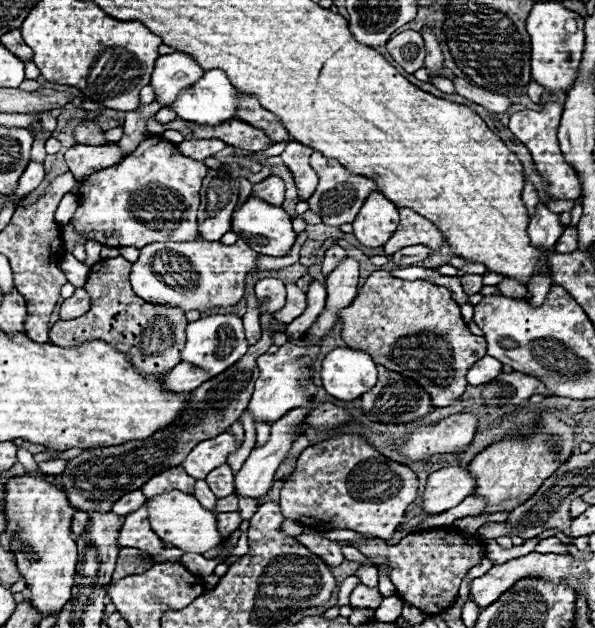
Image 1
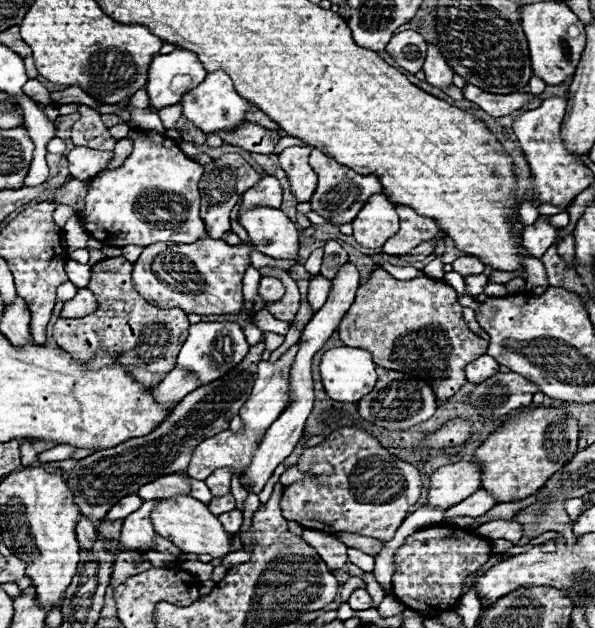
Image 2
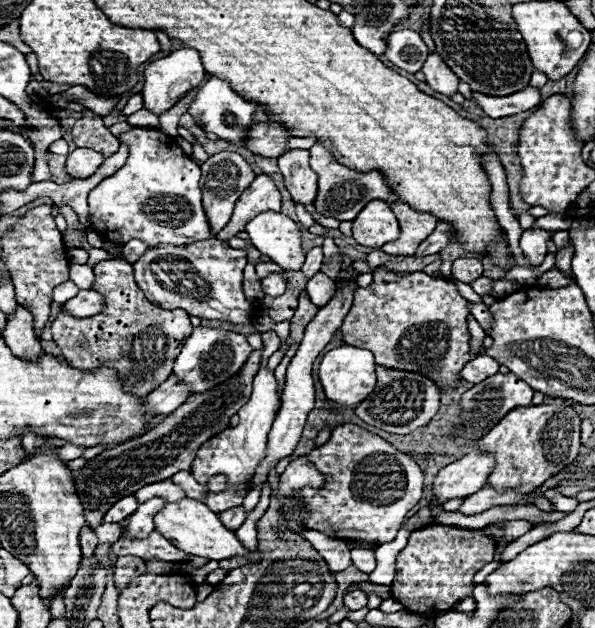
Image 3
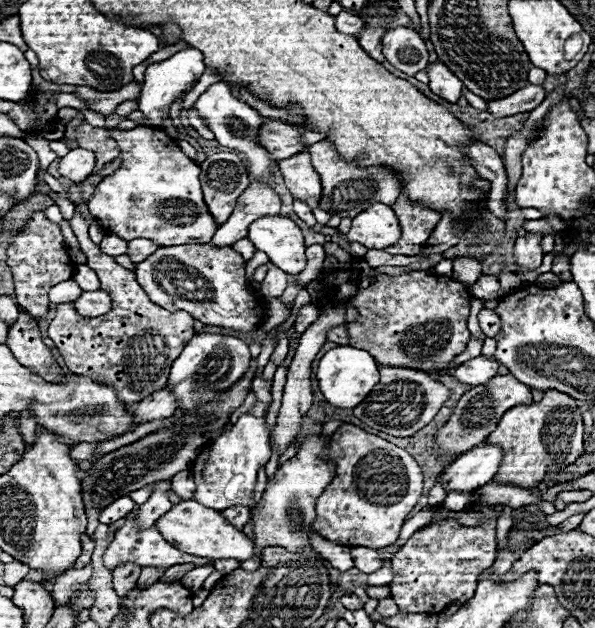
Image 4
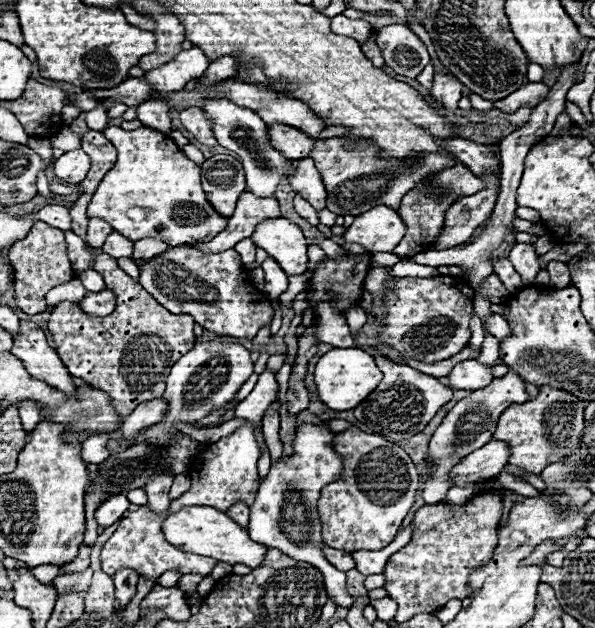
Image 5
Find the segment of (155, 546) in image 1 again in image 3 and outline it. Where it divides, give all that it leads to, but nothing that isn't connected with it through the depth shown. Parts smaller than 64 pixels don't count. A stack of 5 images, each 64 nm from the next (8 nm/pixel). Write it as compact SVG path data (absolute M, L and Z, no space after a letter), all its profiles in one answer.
M150 498L144 504L140 504L140 508L128 518L128 524L126 524L128 536L146 538L154 530L156 512L160 512L160 508L164 508L164 504L166 504L164 498Z

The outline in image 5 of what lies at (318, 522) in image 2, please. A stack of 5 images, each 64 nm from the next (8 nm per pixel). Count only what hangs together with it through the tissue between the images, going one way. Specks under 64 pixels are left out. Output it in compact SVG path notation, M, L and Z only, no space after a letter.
M356 426L338 432L334 450L344 458L344 476L328 484L318 500L324 544L336 550L380 550L388 546L418 492L418 472L410 456L384 436L366 434Z

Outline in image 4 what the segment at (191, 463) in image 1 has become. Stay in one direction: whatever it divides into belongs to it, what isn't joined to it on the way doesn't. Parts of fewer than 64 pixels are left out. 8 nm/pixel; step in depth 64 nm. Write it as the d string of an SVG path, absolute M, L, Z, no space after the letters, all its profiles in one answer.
M256 376L252 382L252 390L258 396L256 406L250 414L240 416L240 420L234 424L230 432L224 432L214 444L206 446L194 460L192 476L196 482L194 500L214 508L224 510L230 506L250 506L254 508L254 486L256 486L256 472L262 464L270 458L270 446L268 446L268 430L266 430L266 410L272 402L270 386L262 380L262 376Z

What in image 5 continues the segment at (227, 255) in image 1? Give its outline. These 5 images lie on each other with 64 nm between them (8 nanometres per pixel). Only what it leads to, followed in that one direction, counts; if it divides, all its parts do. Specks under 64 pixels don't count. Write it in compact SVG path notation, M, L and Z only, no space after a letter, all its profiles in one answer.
M192 246L170 248L140 268L140 284L168 312L188 312L196 324L218 336L252 340L274 314L270 300L250 284L234 250L204 254Z

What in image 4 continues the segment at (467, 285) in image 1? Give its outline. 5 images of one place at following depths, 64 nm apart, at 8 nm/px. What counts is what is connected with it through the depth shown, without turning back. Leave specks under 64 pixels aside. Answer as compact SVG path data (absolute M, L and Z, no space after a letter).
M490 274L480 276L480 278L470 286L470 292L472 292L472 296L482 298L482 300L500 300L500 298L506 296L506 292L500 288L498 278L496 278L496 276L490 276Z

